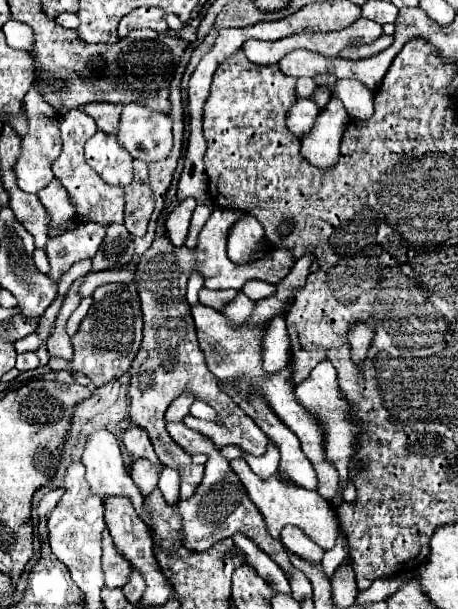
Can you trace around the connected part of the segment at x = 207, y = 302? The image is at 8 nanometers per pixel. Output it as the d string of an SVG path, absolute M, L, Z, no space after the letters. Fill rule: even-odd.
M203 287L199 292L199 302L205 306L215 308L215 310L221 310L223 304L231 302L235 296L237 296L237 290L229 288L229 290L209 290Z

